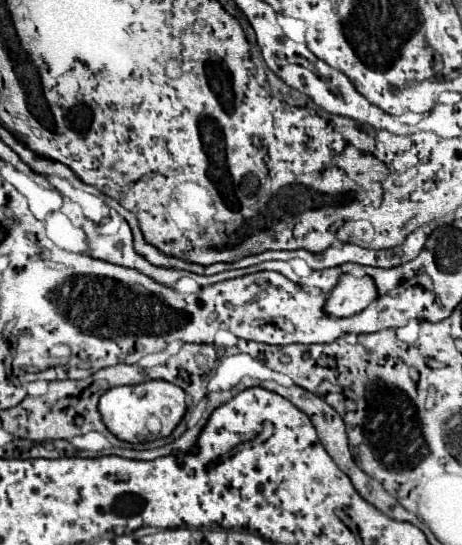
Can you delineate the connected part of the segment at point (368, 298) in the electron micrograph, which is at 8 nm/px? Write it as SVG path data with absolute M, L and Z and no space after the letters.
M343 274L337 286L329 292L323 312L331 318L347 318L365 310L375 298L377 290L369 276L355 278L351 274Z

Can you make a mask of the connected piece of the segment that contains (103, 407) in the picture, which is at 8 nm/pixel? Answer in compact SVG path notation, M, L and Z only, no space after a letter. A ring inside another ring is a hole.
M147 380L135 386L109 388L99 398L99 414L103 424L111 434L115 434L119 440L125 442L147 442L169 436L185 416L185 410L187 410L185 392L179 386L169 384L165 380ZM153 417L158 418L161 423L159 434L152 434L145 428L145 420Z

